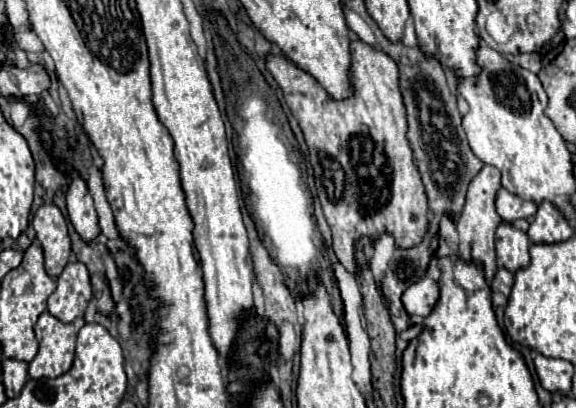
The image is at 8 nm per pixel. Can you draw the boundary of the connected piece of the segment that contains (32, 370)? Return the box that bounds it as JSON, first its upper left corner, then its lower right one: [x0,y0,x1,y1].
[29,312,84,378]

